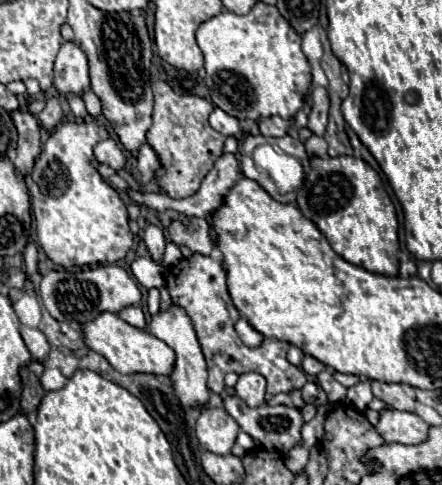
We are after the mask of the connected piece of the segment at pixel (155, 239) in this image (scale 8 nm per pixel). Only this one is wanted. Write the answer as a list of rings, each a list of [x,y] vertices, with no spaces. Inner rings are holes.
[[[148,225],[144,229],[144,243],[148,247],[148,251],[152,253],[152,259],[154,261],[160,261],[162,253],[164,253],[164,247],[166,247],[166,235],[164,235],[164,229],[158,227],[158,225]]]

